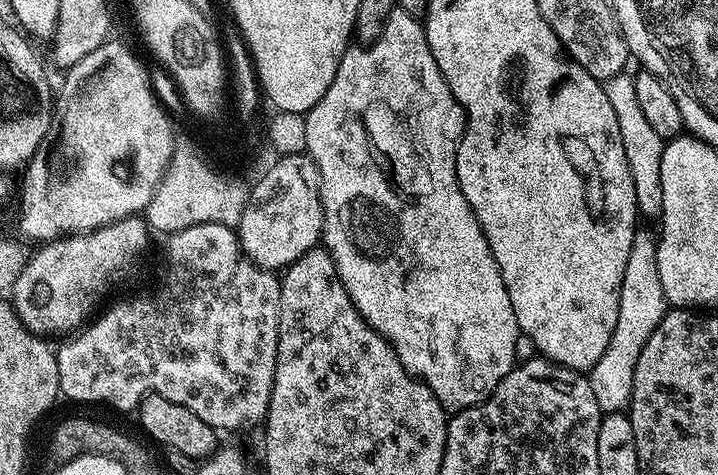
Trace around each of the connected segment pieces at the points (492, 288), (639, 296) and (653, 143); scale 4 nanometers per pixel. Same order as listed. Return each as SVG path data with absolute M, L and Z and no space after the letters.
M396 7L382 34L373 44L363 48L350 46L344 51L326 94L318 98L316 105L306 113L304 121L306 155L312 159L320 175L320 206L324 215L322 247L332 259L336 267L336 277L342 282L350 302L368 327L388 341L401 366L426 385L445 409L459 410L468 408L471 404L481 404L496 389L498 382L502 382L502 378L506 378L506 374L510 374L516 367L518 361L514 346L522 333L518 318L514 318L510 294L502 282L502 274L498 270L498 262L494 262L494 254L490 250L486 234L482 234L482 226L478 226L478 218L474 210L470 210L470 202L466 202L458 186L456 147L460 145L460 138L464 135L466 117L464 108L454 98L446 78L442 78L442 70L438 70L434 54L430 54L423 23L406 10Z
M644 228L637 229L623 274L618 323L614 328L614 334L611 335L610 346L606 348L606 352L602 354L602 358L590 370L588 376L601 413L621 413L627 409L632 398L634 372L641 350L667 311L665 290L662 288L661 275L658 274L655 237Z
M621 74L603 81L606 98L610 98L610 107L614 109L614 118L618 118L618 134L622 134L622 150L626 150L626 162L630 166L630 178L634 178L634 198L636 210L641 217L649 216L653 222L659 221L662 210L662 154L665 141L650 127L650 121L638 103L634 91L632 76Z

